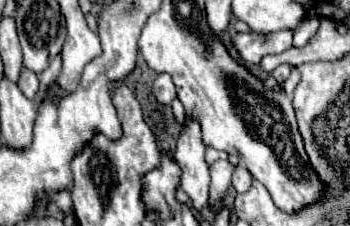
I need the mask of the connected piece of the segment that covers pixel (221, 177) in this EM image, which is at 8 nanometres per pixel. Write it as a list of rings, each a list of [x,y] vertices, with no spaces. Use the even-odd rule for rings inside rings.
[[[216,161],[210,165],[210,190],[209,204],[212,208],[218,208],[218,202],[225,200],[227,191],[231,186],[232,173],[234,173],[234,165],[230,161]]]

